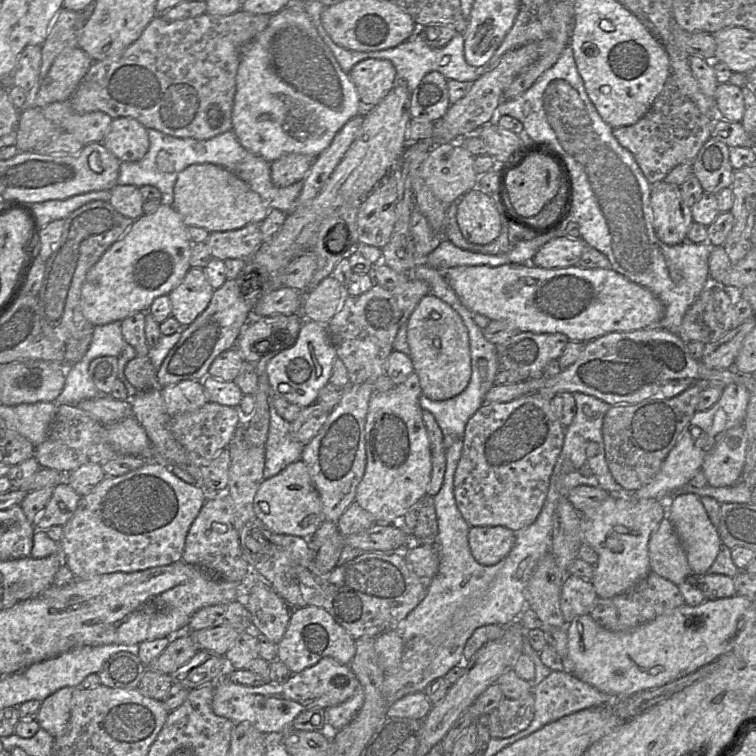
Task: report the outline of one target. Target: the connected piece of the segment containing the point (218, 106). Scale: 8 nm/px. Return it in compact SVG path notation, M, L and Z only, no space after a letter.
M243 9L228 16L205 13L174 21L157 14L140 37L121 54L92 62L69 99L71 106L79 114L101 111L113 119L136 119L147 129L176 138L207 140L232 131L232 107L241 49L266 29L270 19L271 15L252 14Z

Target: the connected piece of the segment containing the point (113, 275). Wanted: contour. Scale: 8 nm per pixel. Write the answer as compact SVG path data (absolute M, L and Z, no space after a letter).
M161 204L154 213L143 214L87 272L81 287L83 316L99 326L149 311L153 300L168 295L191 268L191 247L187 226L172 206Z

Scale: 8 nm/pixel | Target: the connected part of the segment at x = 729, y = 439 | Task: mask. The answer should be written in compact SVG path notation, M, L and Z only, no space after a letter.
M743 424L718 434L715 445L706 453L701 466L708 485L735 485L743 473L746 449L747 437Z

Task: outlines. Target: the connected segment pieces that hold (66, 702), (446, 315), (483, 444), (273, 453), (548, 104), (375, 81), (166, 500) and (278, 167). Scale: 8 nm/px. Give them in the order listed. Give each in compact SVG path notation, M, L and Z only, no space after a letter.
M64 687L42 701L37 722L53 738L62 736L67 730L70 704L75 690L73 687Z
M428 294L419 301L406 325L409 357L419 377L422 394L433 401L460 394L471 378L469 335L461 316L448 303Z
M523 396L505 403L485 403L468 420L461 458L454 475L456 505L470 525L504 526L518 531L538 517L547 497L550 477L562 450L566 428L559 422L549 399Z
M270 385L269 394L270 422L265 444L264 479L273 477L289 464L300 460L305 445L293 437L290 423L277 413L272 403Z
M567 45L557 62L546 70L523 94L512 100L502 100L495 117L511 116L524 127L524 136L536 141L548 141L565 158L573 183L573 199L569 214L556 228L512 246L504 254L473 253L455 246L443 238L427 255L427 265L433 268L456 266L531 263L537 251L548 241L559 237L570 221L580 226L580 238L607 256L611 268L632 282L652 291L663 303L665 314L659 327L678 333L683 318L710 282L708 258L715 246L685 240L676 245L660 241L653 226L651 208L652 185L644 176L633 155L623 148L612 134L611 126L598 114L577 71L572 48Z
M366 58L351 69L349 76L358 92L362 110L380 103L397 81L396 69L386 59Z
M146 462L142 467L130 471L121 476L106 476L91 493L81 497L79 505L72 518L63 526L63 538L59 542L60 550L63 554L64 564L77 578L92 578L96 575L110 573L132 573L144 571L154 567L166 566L182 560L184 545L189 528L201 507L205 503L204 489L198 485L184 482L174 475L169 466L163 462Z
M289 153L271 163L271 180L276 187L287 187L303 181L316 157Z

